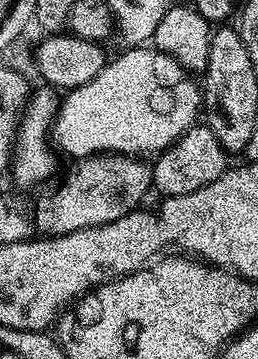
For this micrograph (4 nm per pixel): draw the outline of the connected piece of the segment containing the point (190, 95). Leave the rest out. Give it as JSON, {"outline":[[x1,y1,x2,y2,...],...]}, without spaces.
{"outline":[[153,45,123,52,107,61,88,85,61,96,52,128,53,142,61,154,74,155,75,160,103,153,154,157,199,122,204,107,202,87,194,84,191,72]]}

